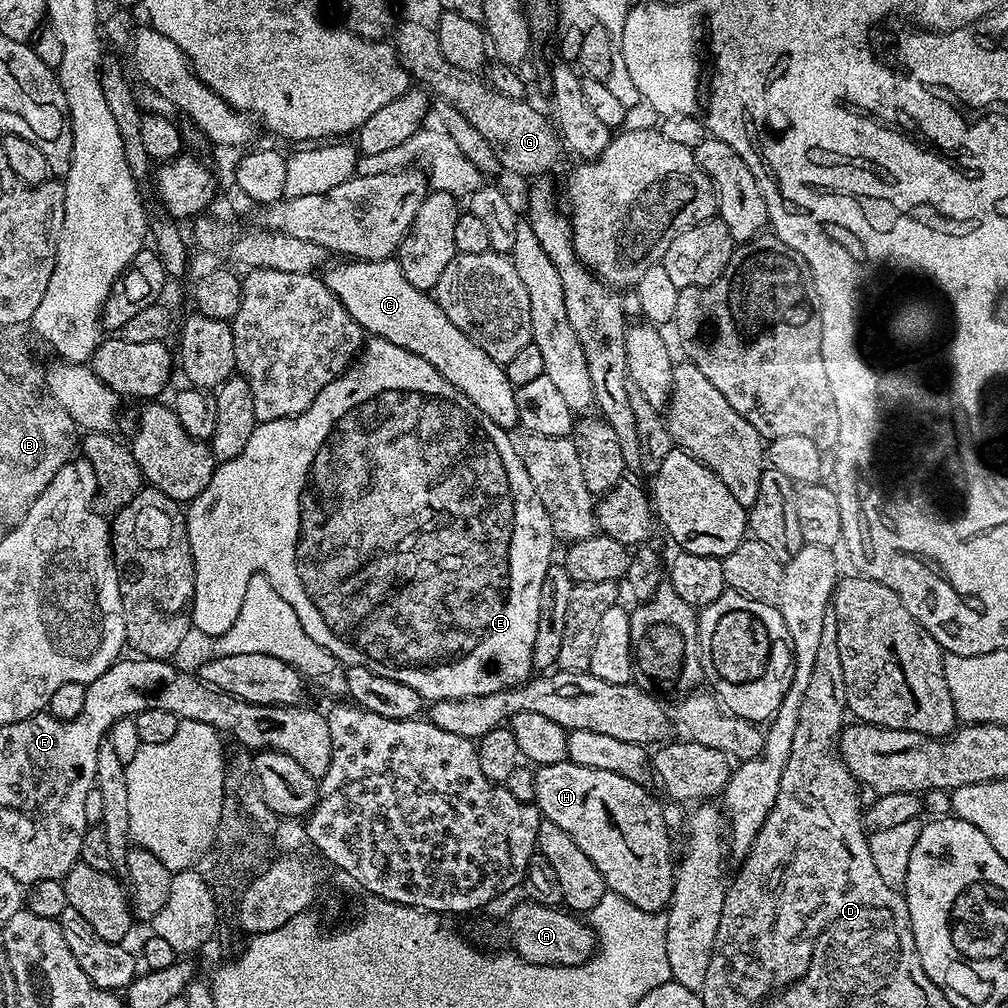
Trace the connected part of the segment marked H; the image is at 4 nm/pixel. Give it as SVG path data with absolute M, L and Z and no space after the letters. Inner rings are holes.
M572 760L553 764L542 764L535 769L536 797L534 803L545 820L562 826L566 834L578 842L582 854L598 866L607 891L626 898L639 910L663 913L672 900L674 879L674 856L672 860L672 840L668 837L668 820L660 809L660 804L651 796L649 789L638 782L623 777L611 770L598 770L591 766L576 765Z

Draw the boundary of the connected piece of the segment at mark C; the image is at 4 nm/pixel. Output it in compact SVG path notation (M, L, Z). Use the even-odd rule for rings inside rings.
M349 259L340 263L344 264L333 263L323 273L324 285L335 294L338 302L342 302L342 306L346 306L350 318L354 318L354 322L358 322L358 326L364 329L369 337L386 338L386 342L394 342L394 346L402 346L402 350L410 350L426 358L426 362L430 362L430 366L434 366L434 370L438 370L438 374L442 374L446 382L462 390L462 394L466 394L466 398L470 398L470 402L474 402L474 406L478 406L478 410L482 410L482 414L486 414L486 418L490 418L490 422L494 422L498 427L512 430L512 427L515 429L519 425L517 389L504 372L504 365L490 358L490 354L486 354L482 346L478 346L469 336L462 334L462 330L458 330L458 326L454 326L454 322L446 318L446 314L429 293L419 292L414 286L410 286L410 282L406 282L399 259Z

